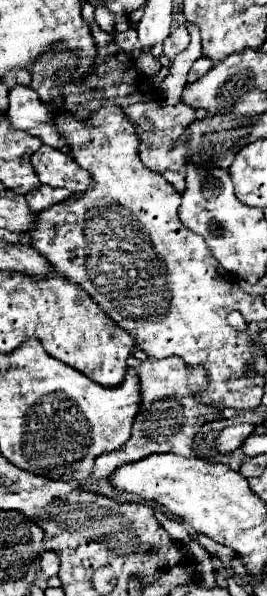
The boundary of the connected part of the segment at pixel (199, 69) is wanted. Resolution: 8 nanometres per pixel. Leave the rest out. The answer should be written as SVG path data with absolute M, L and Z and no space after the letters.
M200 56L200 58L192 64L192 68L190 68L190 72L188 72L188 82L196 82L196 80L198 80L200 76L204 76L212 66L214 66L214 62L212 62L210 58Z

